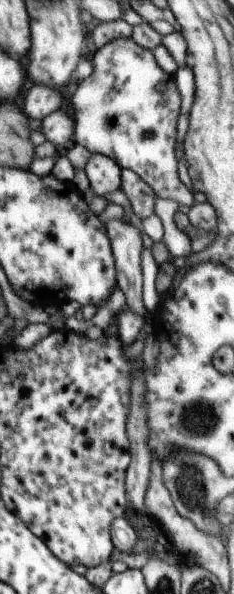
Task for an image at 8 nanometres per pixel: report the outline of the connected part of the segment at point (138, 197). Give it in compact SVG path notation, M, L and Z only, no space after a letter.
M121 168L120 189L127 198L133 214L139 220L149 218L154 214L154 192L135 172Z

